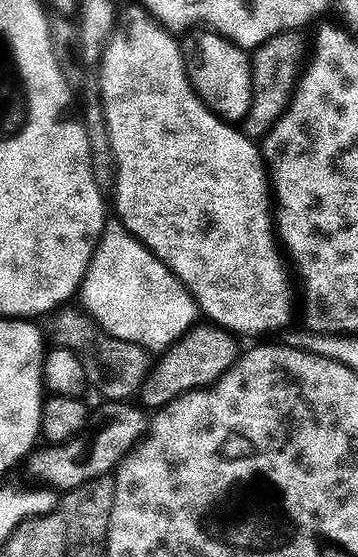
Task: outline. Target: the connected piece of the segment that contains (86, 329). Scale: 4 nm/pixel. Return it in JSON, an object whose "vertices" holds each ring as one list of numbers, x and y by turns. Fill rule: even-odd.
{"vertices":[[65,308,55,314,56,322,52,325,52,337,57,346,74,351,86,370,89,386,108,403,128,403,139,398,143,388,154,368,154,357,147,349,129,341,123,341,110,336,105,329,101,329,87,313,79,308]]}

